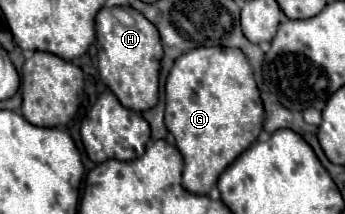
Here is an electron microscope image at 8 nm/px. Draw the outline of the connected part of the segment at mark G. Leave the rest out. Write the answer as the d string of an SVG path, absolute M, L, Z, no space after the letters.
M210 46L176 58L166 80L164 122L184 158L182 186L192 194L208 194L222 170L256 142L264 122L260 92L242 50Z

